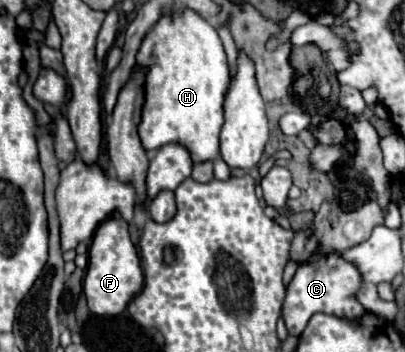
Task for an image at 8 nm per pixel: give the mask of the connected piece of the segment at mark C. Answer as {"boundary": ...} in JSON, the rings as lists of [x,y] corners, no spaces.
{"boundary":[[[321,250],[313,252],[309,260],[299,264],[293,280],[287,286],[287,296],[283,302],[281,316],[285,320],[289,334],[301,336],[307,322],[317,312],[331,314],[337,318],[347,318],[347,320],[359,320],[363,316],[363,306],[361,302],[357,302],[357,292],[361,284],[363,278],[357,266],[347,262],[339,252],[329,252],[329,254],[321,254]]]}

